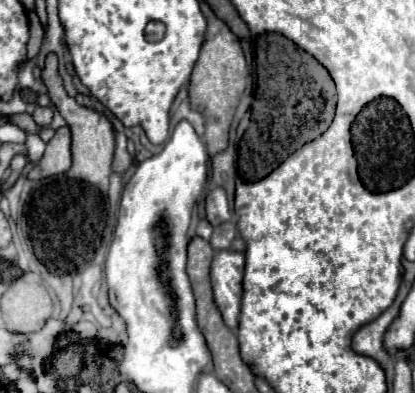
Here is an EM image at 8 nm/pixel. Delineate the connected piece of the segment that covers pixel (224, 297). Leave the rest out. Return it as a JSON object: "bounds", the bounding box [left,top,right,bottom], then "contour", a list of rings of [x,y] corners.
{"bounds":[211,251,245,333],"contour":[[[219,251],[211,265],[211,285],[215,303],[223,315],[225,325],[237,333],[239,305],[241,305],[241,281],[243,281],[245,255],[237,251]]]}

